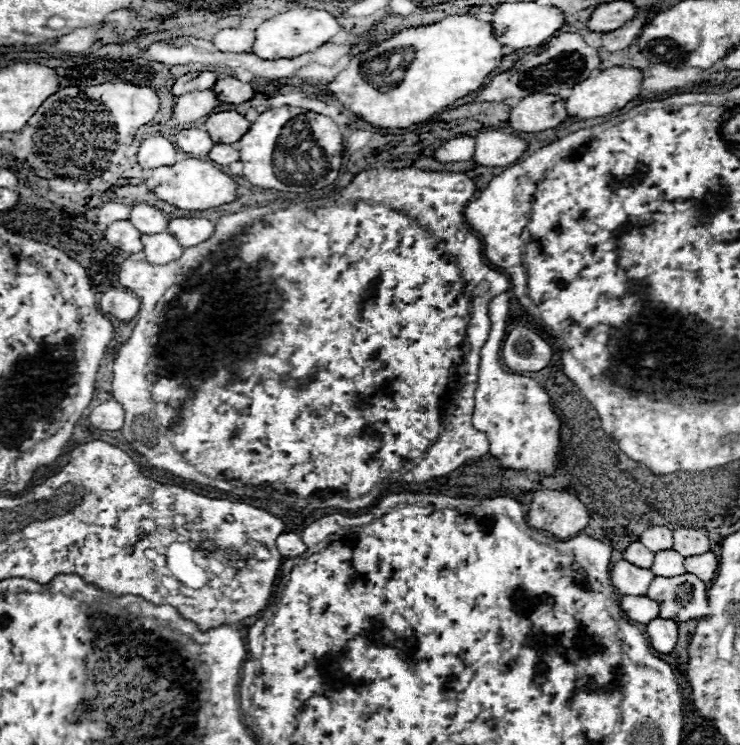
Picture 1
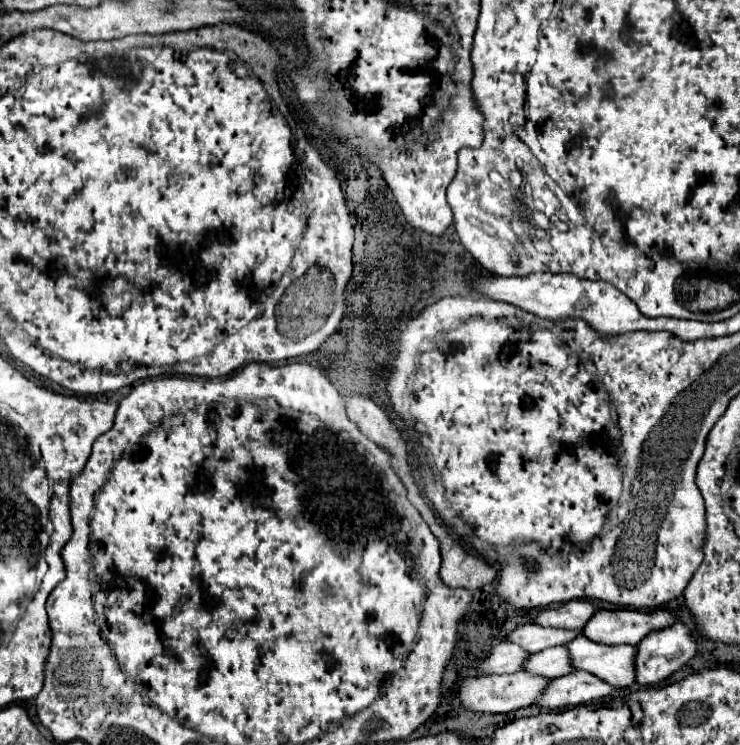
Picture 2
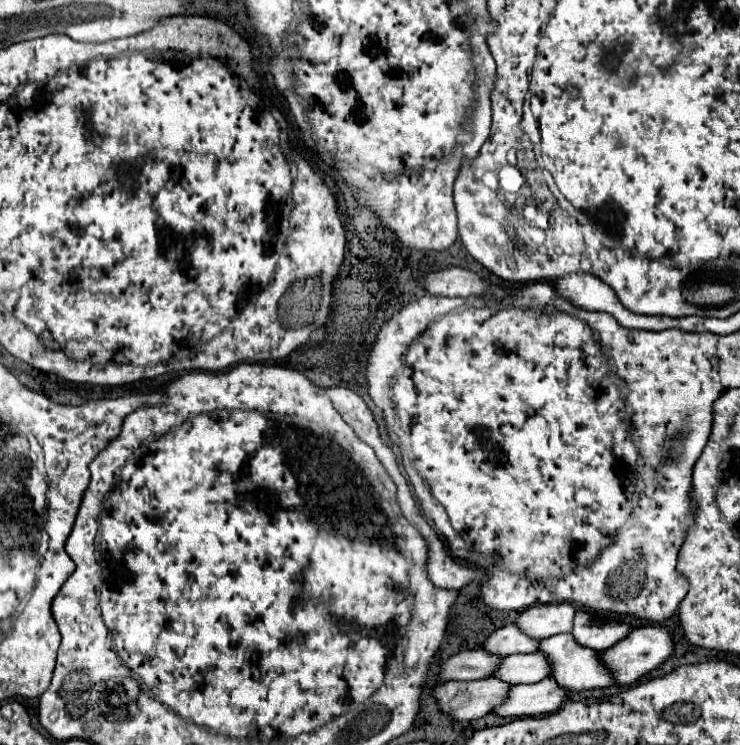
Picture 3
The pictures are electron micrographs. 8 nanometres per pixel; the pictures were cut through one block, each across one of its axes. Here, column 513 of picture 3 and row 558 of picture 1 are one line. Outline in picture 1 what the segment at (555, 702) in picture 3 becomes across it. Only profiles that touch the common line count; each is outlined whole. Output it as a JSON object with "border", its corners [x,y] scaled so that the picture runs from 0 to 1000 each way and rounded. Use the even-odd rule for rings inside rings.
{"border":[[[954,741],[954,744],[946,744],[946,746],[927,749],[924,760],[927,760],[927,768],[949,776],[949,781],[957,781],[957,779],[962,779],[968,773],[970,749],[962,741]]]}

